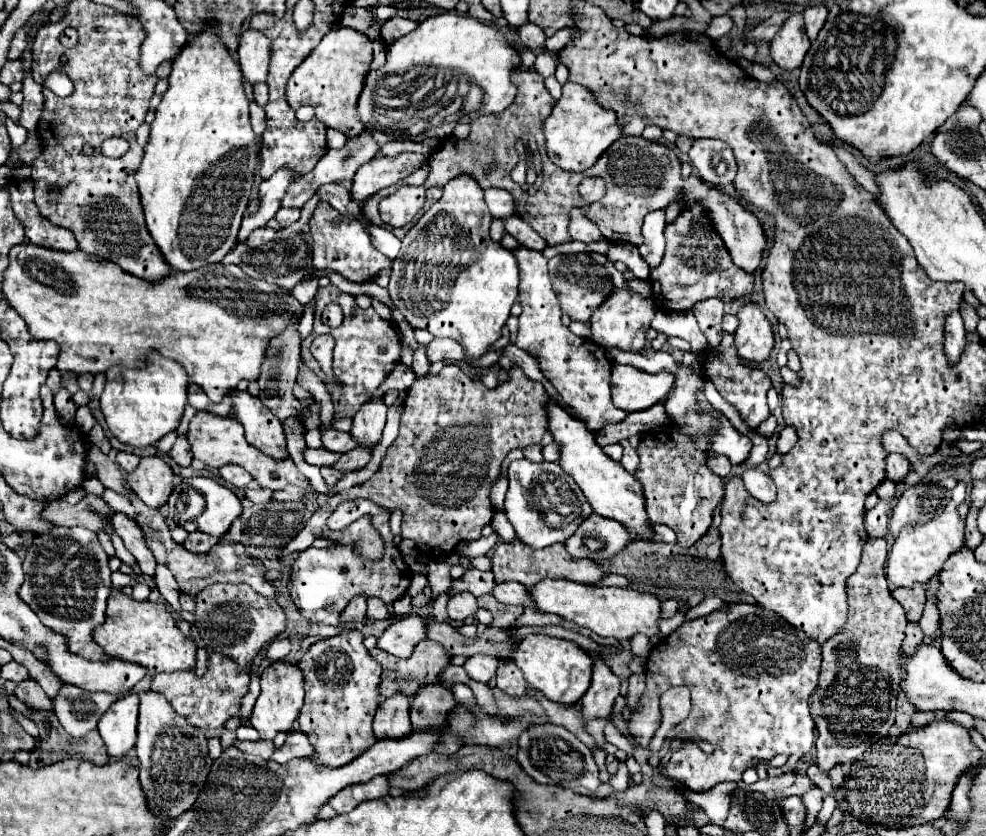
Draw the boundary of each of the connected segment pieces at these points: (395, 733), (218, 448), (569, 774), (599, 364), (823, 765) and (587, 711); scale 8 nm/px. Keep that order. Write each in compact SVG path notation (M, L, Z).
M394 692L386 698L374 716L376 738L402 738L412 732L412 722L408 716L410 700L402 692Z
M198 412L192 420L190 420L190 426L188 426L188 440L192 444L192 452L194 452L194 458L204 462L206 466L212 466L212 468L220 468L222 464L240 464L244 466L252 478L262 486L262 488L268 488L272 492L276 490L282 490L290 484L294 486L300 486L300 488L308 488L310 486L310 480L298 472L298 468L294 466L294 462L288 458L268 458L266 454L260 454L260 450L256 450L254 446L250 446L244 438L244 428L242 424L236 420L236 418L220 418L212 412Z
M538 724L530 726L520 740L518 740L518 762L526 770L528 776L532 776L540 784L554 784L554 786L566 786L572 790L582 790L586 794L596 792L596 788L602 784L598 766L590 754L590 750L564 726L556 724Z
M520 248L514 254L520 266L520 304L522 304L516 346L526 350L528 354L542 358L540 360L542 374L558 390L566 406L588 426L588 430L598 432L604 426L622 422L626 418L626 412L616 408L610 398L612 362L608 362L606 350L590 340L572 334L562 324L560 304L548 278L546 268L548 260L544 258L544 254L530 248Z
M868 538L862 550L860 564L856 572L848 578L848 622L844 632L830 638L822 646L822 670L816 692L810 696L810 714L818 728L816 740L816 766L828 772L834 764L854 762L868 746L878 742L880 738L888 736L890 726L894 724L896 716L896 696L900 694L900 670L898 670L898 654L904 640L906 630L906 612L900 602L896 602L890 594L888 580L886 580L886 558L888 558L890 544L886 538Z
M604 658L594 660L594 672L592 672L592 684L586 690L582 702L582 714L586 720L596 716L608 716L614 704L614 698L620 694L620 678L608 670L608 664Z

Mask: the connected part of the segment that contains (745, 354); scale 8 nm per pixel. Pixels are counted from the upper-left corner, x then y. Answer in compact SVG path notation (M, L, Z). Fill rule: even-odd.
M748 302L736 316L740 324L734 334L734 344L740 358L746 358L746 362L766 360L774 346L774 334L772 324L764 316L762 308L754 302Z

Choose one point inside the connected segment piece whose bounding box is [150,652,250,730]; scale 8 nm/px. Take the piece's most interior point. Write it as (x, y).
(207, 701)

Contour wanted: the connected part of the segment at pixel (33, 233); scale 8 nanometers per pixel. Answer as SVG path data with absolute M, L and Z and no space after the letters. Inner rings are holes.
M34 214L30 218L24 218L22 222L26 228L26 242L54 248L54 250L64 250L64 252L76 250L74 234L62 226L48 222L44 216Z

